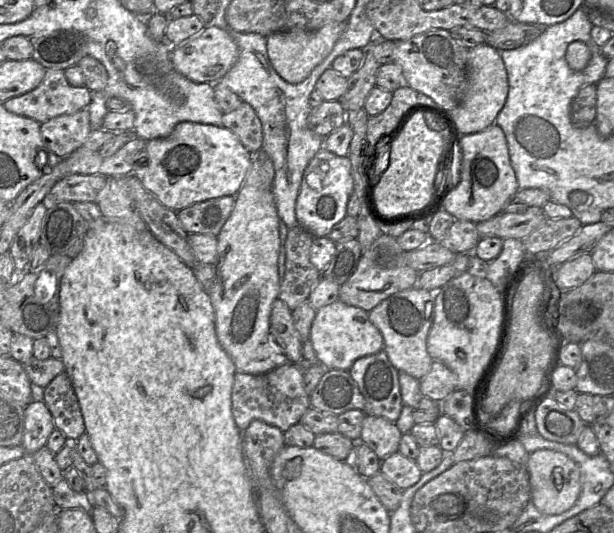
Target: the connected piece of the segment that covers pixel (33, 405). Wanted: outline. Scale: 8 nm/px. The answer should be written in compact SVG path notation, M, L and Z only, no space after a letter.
M31 401L25 407L24 416L22 447L26 455L31 455L45 447L55 428L53 416L44 401Z

